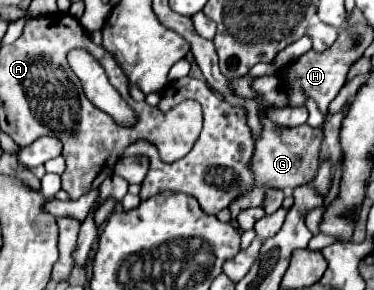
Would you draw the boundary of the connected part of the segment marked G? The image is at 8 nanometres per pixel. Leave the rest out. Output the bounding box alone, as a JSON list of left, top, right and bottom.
[230,112,322,220]

